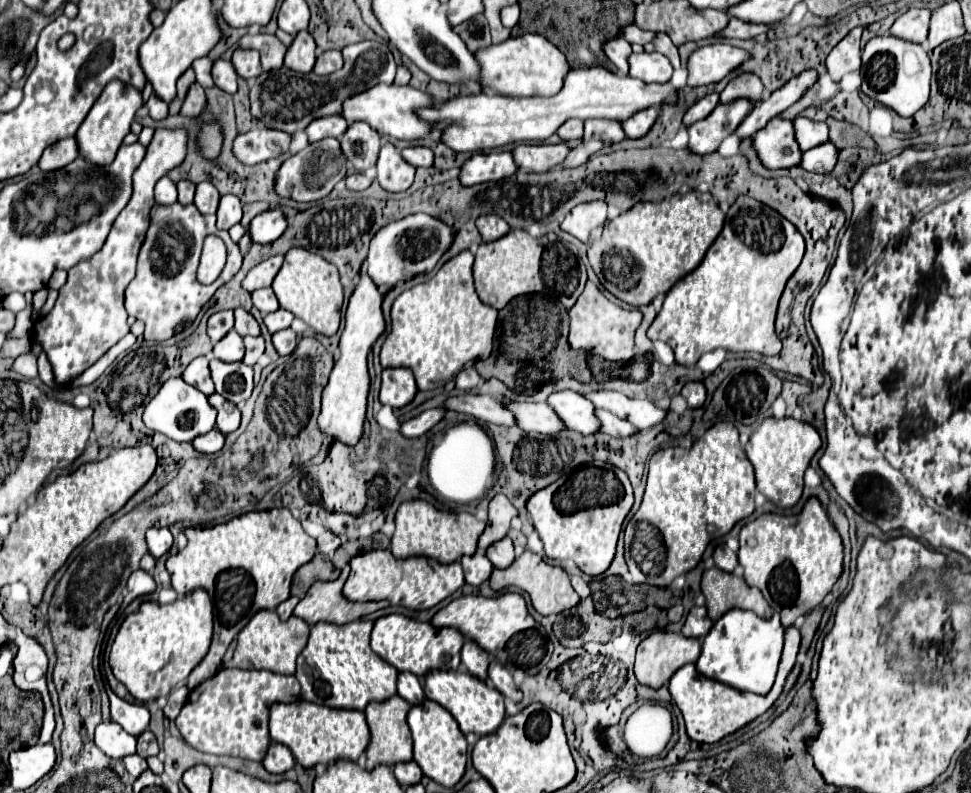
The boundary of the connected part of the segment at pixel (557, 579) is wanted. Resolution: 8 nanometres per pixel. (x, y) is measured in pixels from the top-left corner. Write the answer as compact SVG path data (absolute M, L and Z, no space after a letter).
M524 551L506 569L494 569L492 575L490 575L490 587L494 591L500 591L504 587L518 587L518 589L526 591L530 595L530 599L532 599L534 609L540 615L552 615L552 613L558 615L558 613L566 611L566 609L574 607L580 601L578 593L570 585L570 577L566 575L566 571L560 569L560 567L552 567L552 565L544 563L542 557L536 555L536 553L532 553L532 551Z

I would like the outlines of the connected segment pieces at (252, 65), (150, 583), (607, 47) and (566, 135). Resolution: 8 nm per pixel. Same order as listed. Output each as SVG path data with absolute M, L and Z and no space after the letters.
M254 49L234 51L234 55L232 55L232 65L234 65L236 73L238 73L242 79L256 77L256 75L258 75L258 69L260 69L260 55L258 55L258 51L254 51Z
M142 569L134 571L134 573L128 577L128 595L126 595L126 599L124 599L124 605L128 605L132 599L136 599L136 597L140 597L140 595L150 595L150 593L154 593L154 589L156 589L156 583L154 583L154 579L152 579L150 573L146 573L146 571L142 571Z
M622 37L610 39L610 41L604 43L604 53L616 65L616 69L618 69L620 75L628 75L628 57L632 53L628 41L624 41Z
M568 119L558 129L558 135L562 141L576 141L582 137L582 133L584 133L584 121L580 121L580 119Z

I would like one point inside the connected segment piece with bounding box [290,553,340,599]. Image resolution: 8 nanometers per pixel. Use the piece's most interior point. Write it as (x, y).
(320, 568)

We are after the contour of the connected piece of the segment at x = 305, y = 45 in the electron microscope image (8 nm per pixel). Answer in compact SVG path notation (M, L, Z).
M298 31L292 45L288 47L288 53L284 57L284 65L292 71L310 73L312 63L316 61L316 43L310 37L308 31Z

